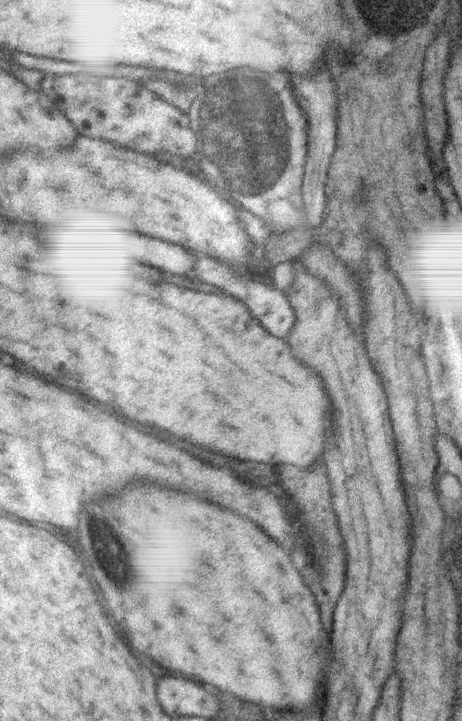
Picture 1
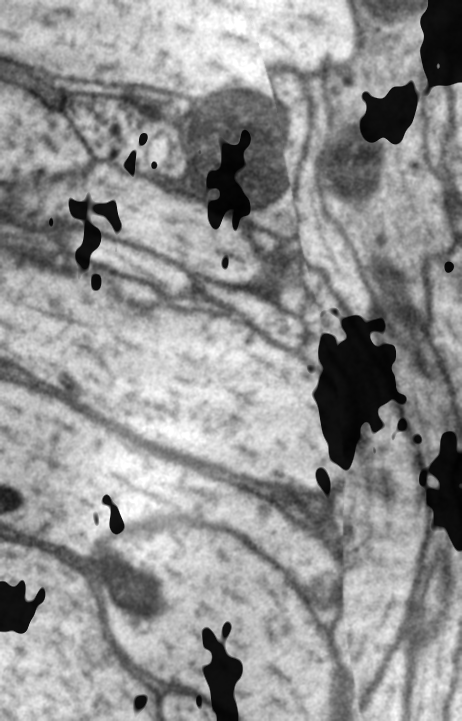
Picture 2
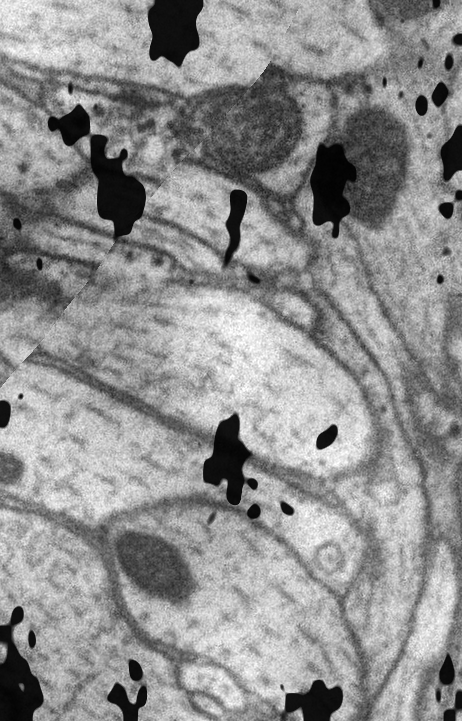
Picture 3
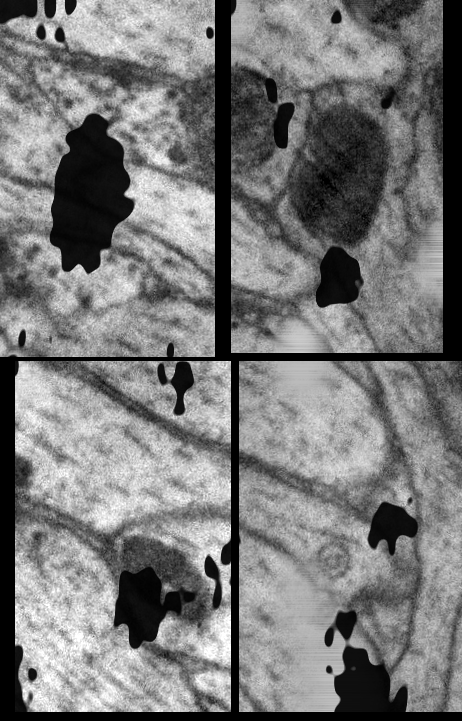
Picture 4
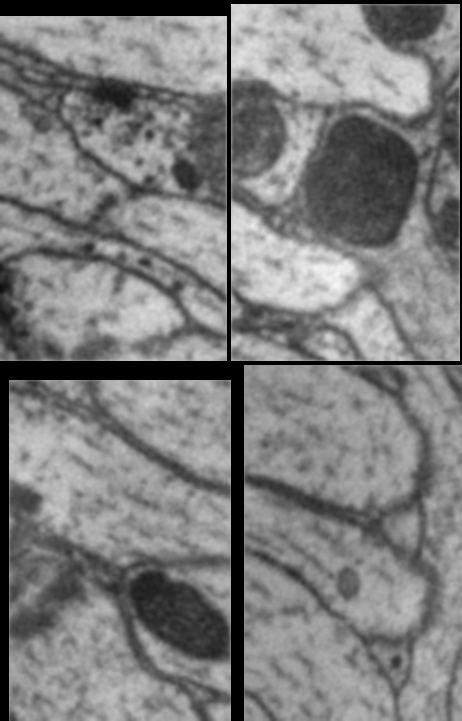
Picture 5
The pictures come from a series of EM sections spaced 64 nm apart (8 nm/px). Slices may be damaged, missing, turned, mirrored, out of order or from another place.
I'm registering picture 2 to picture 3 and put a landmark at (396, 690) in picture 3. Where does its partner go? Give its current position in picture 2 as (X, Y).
(390, 677)

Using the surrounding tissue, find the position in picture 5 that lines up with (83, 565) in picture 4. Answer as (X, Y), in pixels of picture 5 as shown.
(83, 591)

